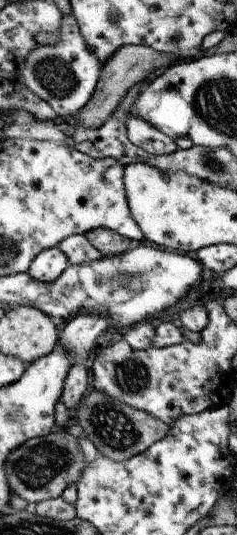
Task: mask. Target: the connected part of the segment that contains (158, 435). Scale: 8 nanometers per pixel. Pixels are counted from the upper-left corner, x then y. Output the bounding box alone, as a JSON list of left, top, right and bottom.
[71,383,170,462]

